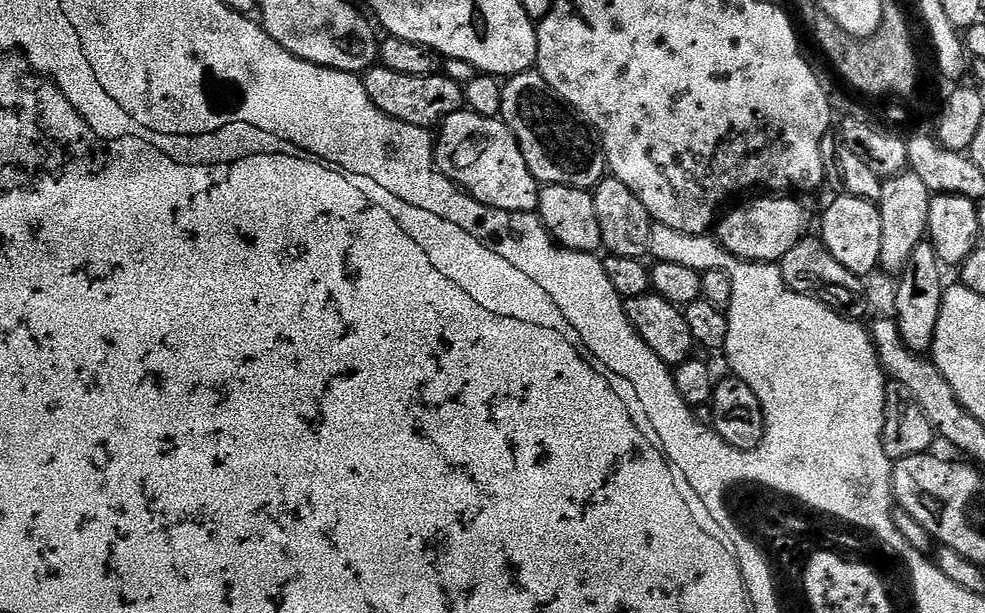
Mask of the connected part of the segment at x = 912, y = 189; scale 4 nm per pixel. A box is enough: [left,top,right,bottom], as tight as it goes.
[878,170,933,273]

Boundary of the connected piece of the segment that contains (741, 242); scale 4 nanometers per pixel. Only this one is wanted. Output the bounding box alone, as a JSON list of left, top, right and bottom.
[714,194,808,262]

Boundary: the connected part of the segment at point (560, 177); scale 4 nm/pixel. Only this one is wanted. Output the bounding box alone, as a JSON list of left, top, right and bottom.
[499,71,608,189]

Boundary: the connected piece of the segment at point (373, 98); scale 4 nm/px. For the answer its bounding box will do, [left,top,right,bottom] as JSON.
[362,66,465,129]

